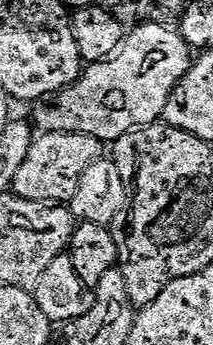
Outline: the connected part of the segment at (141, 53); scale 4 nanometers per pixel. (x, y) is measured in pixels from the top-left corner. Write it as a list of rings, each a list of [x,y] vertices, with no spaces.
[[[145,24],[129,31],[126,43],[116,55],[100,64],[87,65],[72,87],[40,106],[45,108],[36,112],[39,131],[44,134],[76,132],[109,142],[119,136],[131,137],[141,128],[157,123],[172,92],[194,65],[188,41],[179,31],[172,30],[168,26]]]

